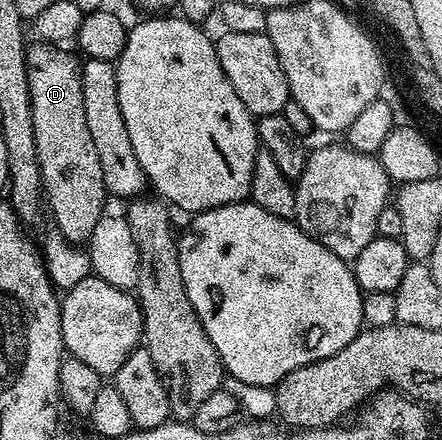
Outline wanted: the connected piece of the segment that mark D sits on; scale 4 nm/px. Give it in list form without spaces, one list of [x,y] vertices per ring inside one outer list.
[[[34,42],[25,48],[25,66],[26,74],[29,79],[30,88],[30,114],[31,122],[34,126],[34,142],[35,154],[37,155],[38,169],[41,171],[41,187],[43,189],[44,199],[49,199],[49,212],[53,215],[52,227],[60,232],[62,236],[70,241],[81,242],[88,241],[91,230],[95,230],[95,222],[99,222],[99,218],[106,211],[105,199],[107,193],[105,191],[105,183],[103,182],[103,172],[99,166],[99,154],[95,151],[95,142],[91,138],[91,130],[87,130],[87,110],[83,110],[83,86],[81,85],[81,64],[78,57],[72,56],[69,52],[64,52],[65,48],[58,46],[56,43]]]

